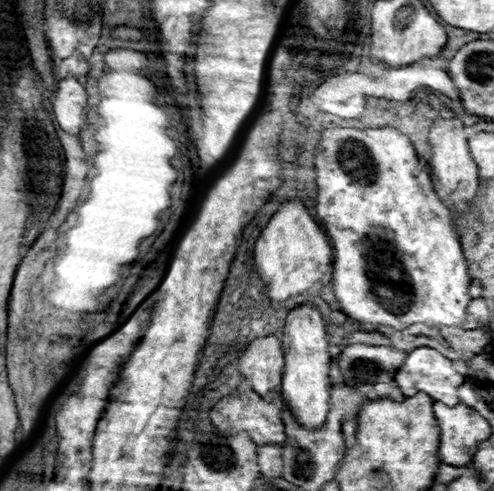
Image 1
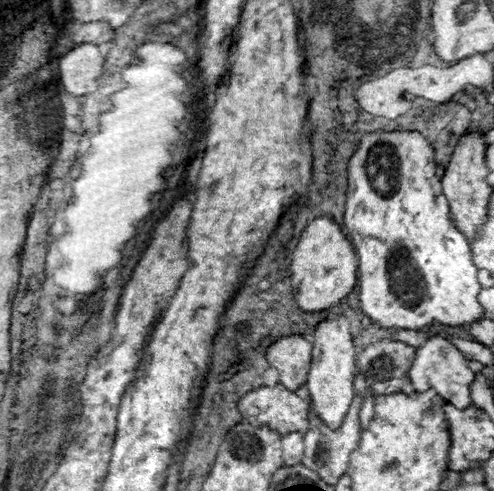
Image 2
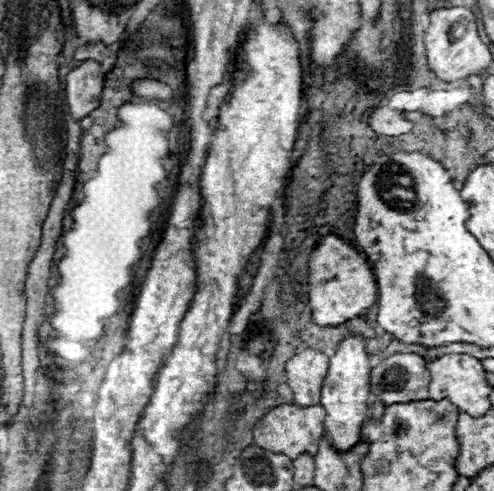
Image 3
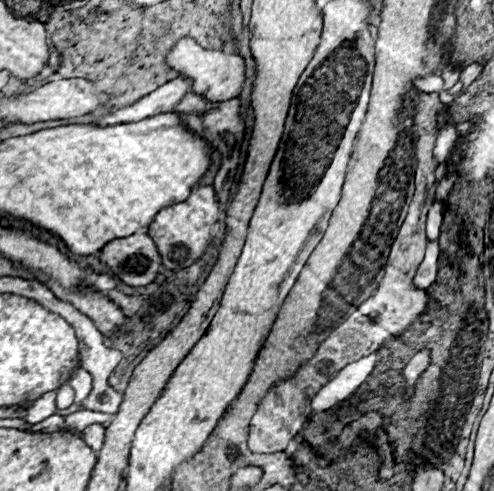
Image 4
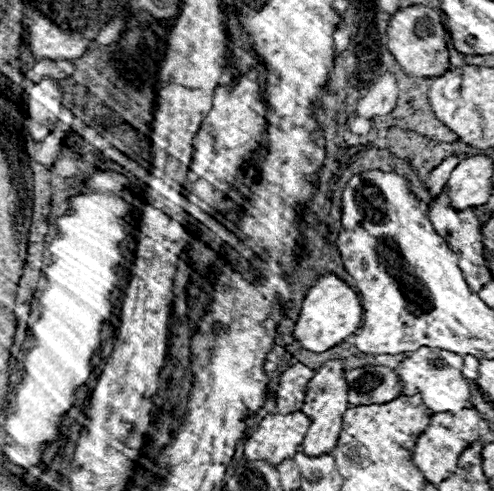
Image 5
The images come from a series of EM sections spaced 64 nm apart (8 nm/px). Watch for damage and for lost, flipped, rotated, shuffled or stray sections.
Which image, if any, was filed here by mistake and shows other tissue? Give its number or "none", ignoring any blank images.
4

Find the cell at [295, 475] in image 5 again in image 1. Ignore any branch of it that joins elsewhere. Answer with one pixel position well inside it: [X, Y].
[269, 456]

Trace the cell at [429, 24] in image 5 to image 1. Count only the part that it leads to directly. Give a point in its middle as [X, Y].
[401, 32]

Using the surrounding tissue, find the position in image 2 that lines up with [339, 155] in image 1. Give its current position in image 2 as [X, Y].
[366, 159]

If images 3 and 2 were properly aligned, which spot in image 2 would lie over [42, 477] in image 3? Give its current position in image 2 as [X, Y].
[25, 444]

